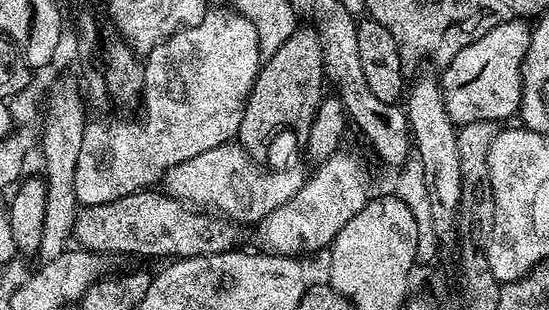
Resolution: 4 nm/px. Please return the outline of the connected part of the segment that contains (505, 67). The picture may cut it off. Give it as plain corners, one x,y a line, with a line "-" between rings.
520,18
505,20
482,38
470,42
470,46
458,50
452,61
443,65
440,89
446,114
450,114
453,124
459,126
479,120
503,122
519,113
522,96
520,67
524,64
524,55
532,37
532,28
524,24
527,23

